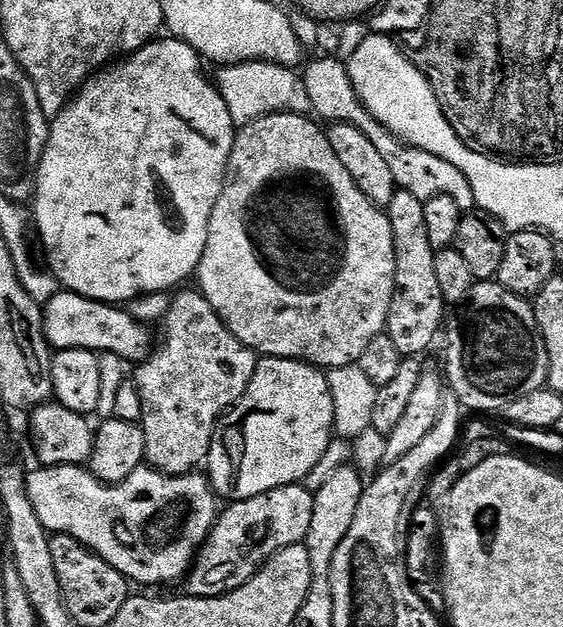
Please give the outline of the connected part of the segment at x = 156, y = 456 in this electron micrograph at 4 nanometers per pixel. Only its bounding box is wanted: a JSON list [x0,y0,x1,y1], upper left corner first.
[136,291,259,476]

